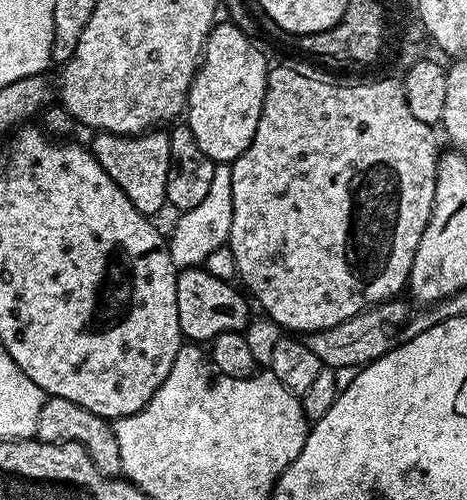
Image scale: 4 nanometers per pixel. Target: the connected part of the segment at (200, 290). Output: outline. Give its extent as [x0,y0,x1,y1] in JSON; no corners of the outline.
[175,266,252,343]

